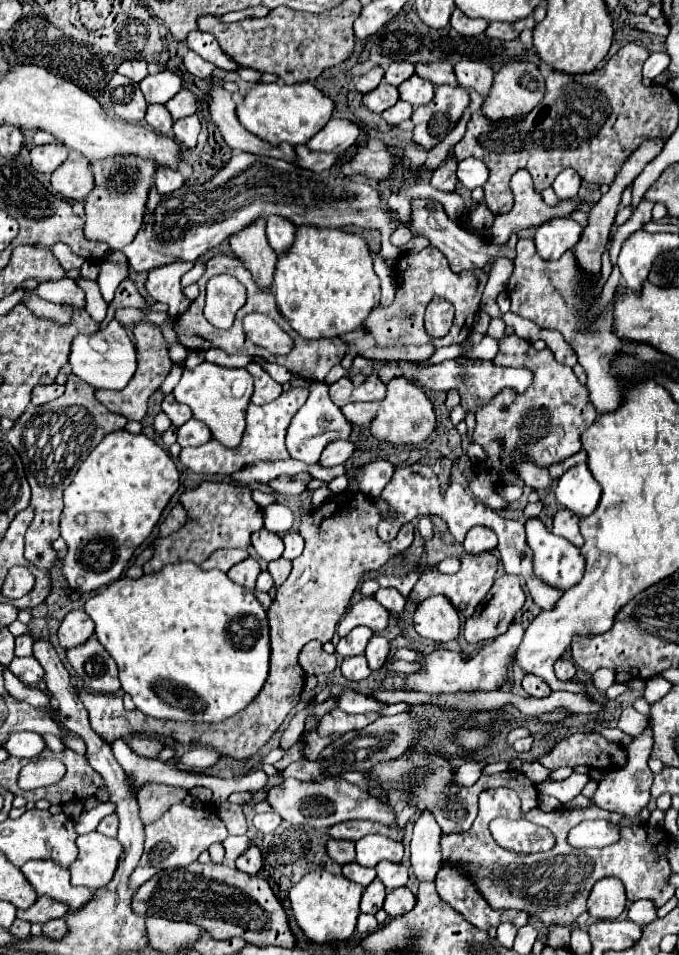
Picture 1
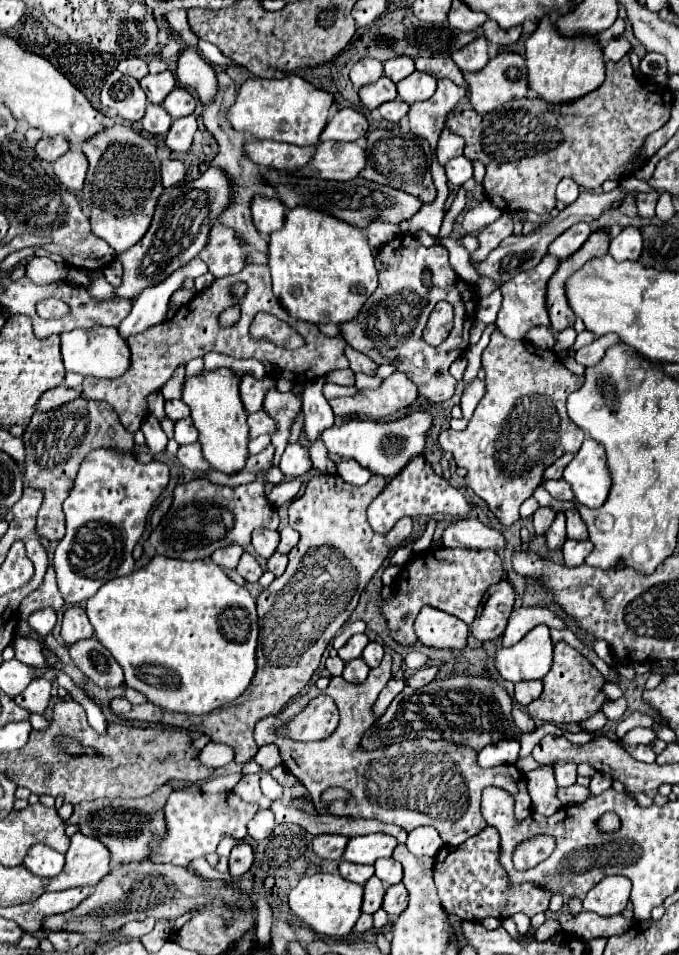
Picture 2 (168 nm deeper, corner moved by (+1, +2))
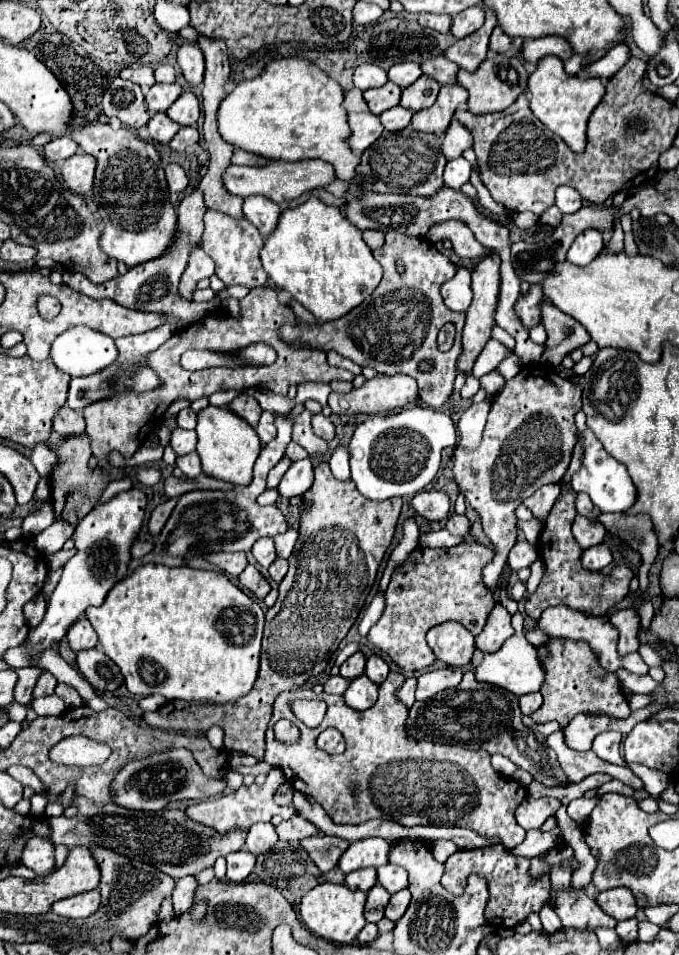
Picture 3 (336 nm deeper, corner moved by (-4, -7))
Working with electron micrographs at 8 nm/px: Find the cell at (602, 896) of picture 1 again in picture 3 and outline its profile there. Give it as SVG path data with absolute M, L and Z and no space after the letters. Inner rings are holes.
M611 888L611 890L599 892L595 900L601 906L601 910L613 916L615 920L629 920L637 914L635 896L631 894L629 888Z

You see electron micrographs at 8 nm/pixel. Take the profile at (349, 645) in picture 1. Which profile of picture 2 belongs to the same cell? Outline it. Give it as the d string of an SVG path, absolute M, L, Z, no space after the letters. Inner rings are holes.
M360 633L360 635L354 635L340 651L338 651L338 657L342 659L342 661L352 661L352 659L358 659L360 655L362 655L362 651L364 651L364 647L368 645L368 637L364 635L364 633Z

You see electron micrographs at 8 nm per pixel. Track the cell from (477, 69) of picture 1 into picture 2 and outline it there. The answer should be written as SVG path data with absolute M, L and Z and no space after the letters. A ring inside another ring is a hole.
M478 37L472 43L464 45L462 49L454 51L452 59L462 69L462 73L480 71L488 63L488 41L484 37Z

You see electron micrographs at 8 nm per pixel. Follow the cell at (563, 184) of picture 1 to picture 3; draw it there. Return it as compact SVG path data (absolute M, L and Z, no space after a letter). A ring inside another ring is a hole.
M559 186L557 188L557 208L563 212L563 214L573 214L577 212L581 206L583 206L583 198L581 194L571 188L571 186Z

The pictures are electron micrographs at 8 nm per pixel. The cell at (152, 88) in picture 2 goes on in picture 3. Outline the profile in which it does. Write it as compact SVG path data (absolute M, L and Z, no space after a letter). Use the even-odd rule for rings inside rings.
M155 84L147 92L147 106L151 112L165 112L179 96L181 96L181 86L179 84Z

